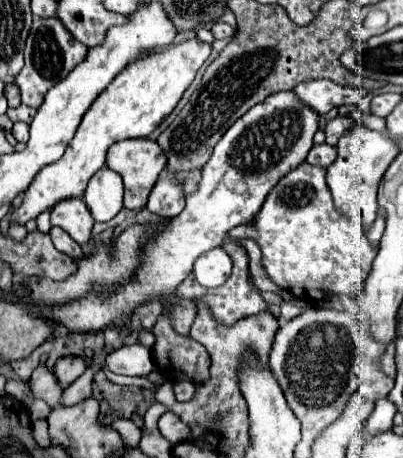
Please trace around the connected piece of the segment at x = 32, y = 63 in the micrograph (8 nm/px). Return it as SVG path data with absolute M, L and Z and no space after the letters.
M34 17L30 35L26 39L26 49L24 49L26 65L16 77L16 85L20 87L20 93L22 93L22 103L30 107L40 107L46 91L58 81L62 81L80 61L84 61L84 57L86 57L84 45L72 39L72 35L64 29L64 25L56 17L52 19Z

